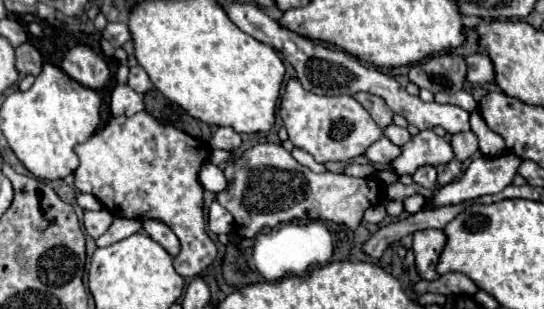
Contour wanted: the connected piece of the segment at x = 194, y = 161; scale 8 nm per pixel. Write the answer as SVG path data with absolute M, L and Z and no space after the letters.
M140 111L132 117L112 117L102 131L76 145L74 151L80 157L74 183L82 193L92 193L116 217L158 219L178 235L182 251L174 257L174 269L182 277L196 277L214 261L216 245L206 235L198 181L202 165L210 159L210 145Z

